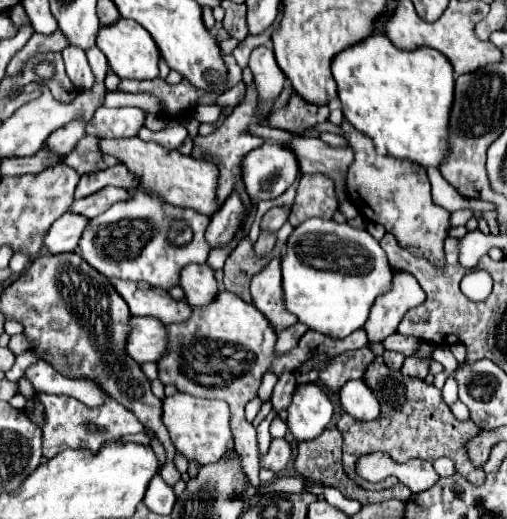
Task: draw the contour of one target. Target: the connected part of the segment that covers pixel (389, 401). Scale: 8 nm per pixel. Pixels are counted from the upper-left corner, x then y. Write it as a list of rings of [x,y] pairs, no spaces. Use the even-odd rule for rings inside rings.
[[[376,357],[364,371],[364,383],[372,389],[380,403],[380,415],[374,421],[362,423],[352,419],[350,415],[342,415],[338,421],[338,431],[344,437],[344,469],[352,481],[356,481],[364,489],[388,489],[396,485],[396,477],[386,477],[380,483],[370,483],[366,479],[360,479],[356,473],[356,461],[362,455],[382,451],[388,453],[396,463],[406,463],[408,459],[420,459],[420,461],[436,461],[440,457],[450,457],[456,463],[456,471],[466,477],[472,485],[482,485],[486,473],[482,469],[472,467],[468,461],[462,445],[474,437],[480,429],[468,419],[468,421],[458,421],[452,411],[444,405],[440,389],[434,385],[424,383],[422,379],[408,377],[402,371],[390,369],[382,357]]]

